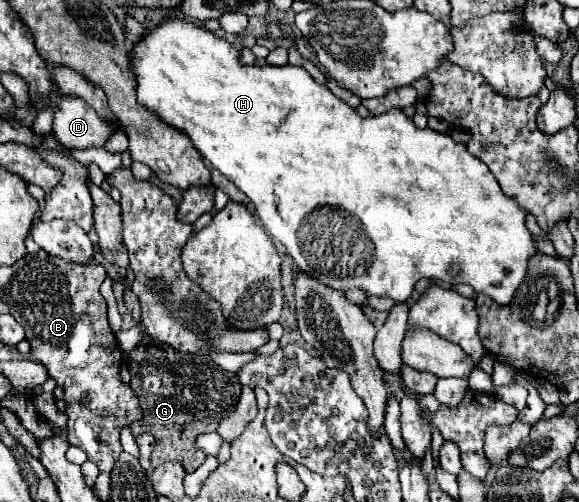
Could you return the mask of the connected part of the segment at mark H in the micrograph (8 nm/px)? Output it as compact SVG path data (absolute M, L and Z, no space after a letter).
M170 20L160 24L152 34L148 34L142 42L134 46L132 54L136 56L132 68L138 80L138 102L154 114L158 114L166 124L188 134L196 150L250 198L254 212L262 220L266 232L284 246L286 254L294 258L294 262L306 276L316 278L318 282L340 292L358 288L364 290L368 296L392 298L394 302L406 302L420 278L432 278L444 286L470 284L476 294L482 292L500 306L512 300L516 288L526 276L528 260L538 252L538 248L534 236L526 228L526 210L516 200L502 194L502 188L488 170L488 166L480 158L474 158L468 152L466 144L454 142L450 136L434 132L430 128L416 128L412 118L408 118L400 108L392 108L378 116L362 118L356 114L354 108L336 98L328 88L318 84L300 66L240 66L236 48L232 48L226 40L218 38L216 34L204 32L204 28L198 28L184 20Z

